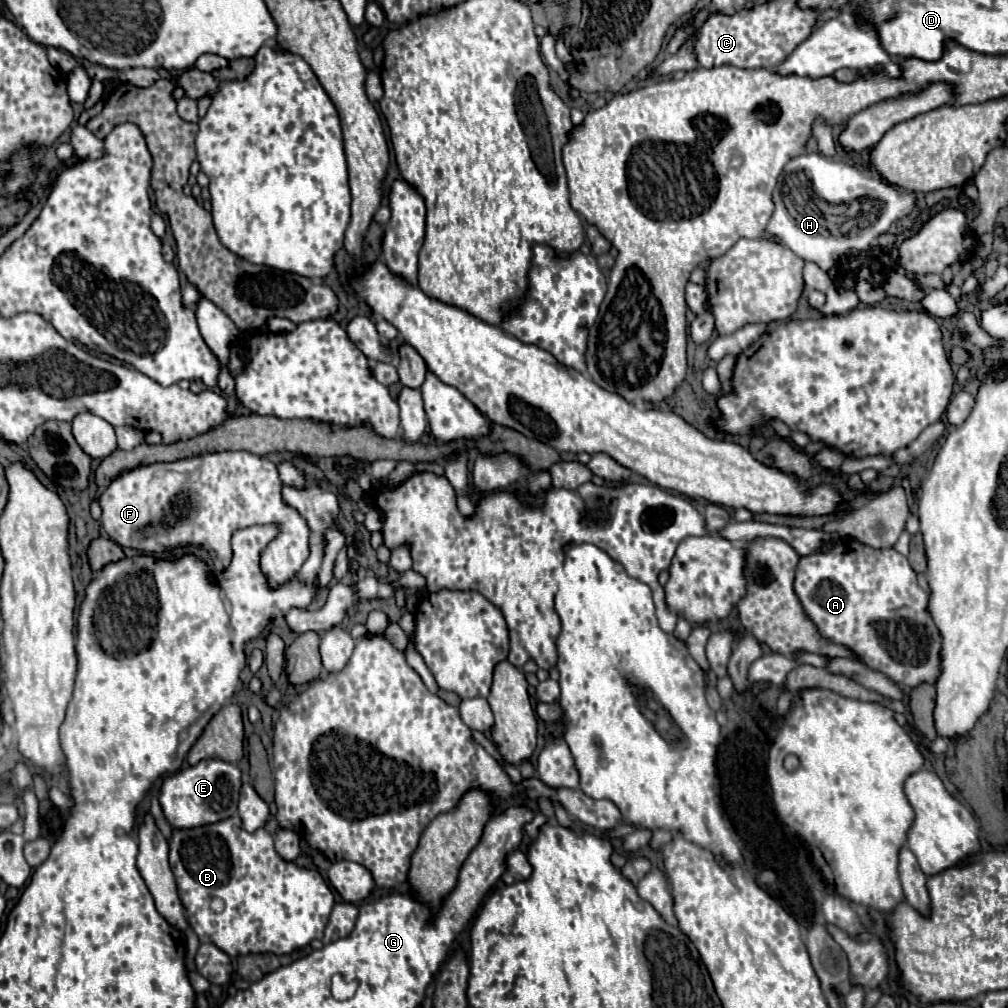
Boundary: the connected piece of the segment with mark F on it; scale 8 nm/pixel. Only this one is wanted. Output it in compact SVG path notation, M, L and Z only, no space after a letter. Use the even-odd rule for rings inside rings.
M249 451L201 453L173 463L137 467L113 479L99 499L103 509L101 525L125 549L161 555L165 547L193 543L213 553L223 569L233 559L231 537L235 531L253 525L275 525L279 533L261 551L261 573L269 589L277 589L297 577L309 557L309 525L297 509L285 503L281 489L277 467L267 457ZM157 529L163 529L165 537L155 537Z

